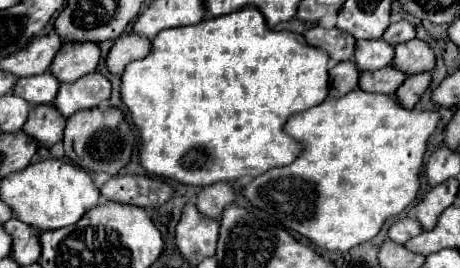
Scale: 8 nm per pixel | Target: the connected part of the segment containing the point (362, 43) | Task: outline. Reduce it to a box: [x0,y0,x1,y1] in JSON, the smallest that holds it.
[353,38,393,72]

